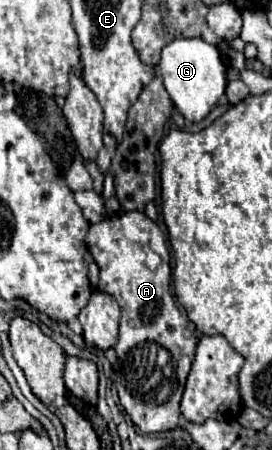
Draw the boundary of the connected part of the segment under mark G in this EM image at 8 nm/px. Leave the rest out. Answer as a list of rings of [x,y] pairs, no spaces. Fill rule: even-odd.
[[[176,39],[168,43],[162,49],[158,73],[164,79],[164,87],[174,107],[190,121],[202,121],[226,89],[226,65],[222,55],[214,45],[202,39]]]

